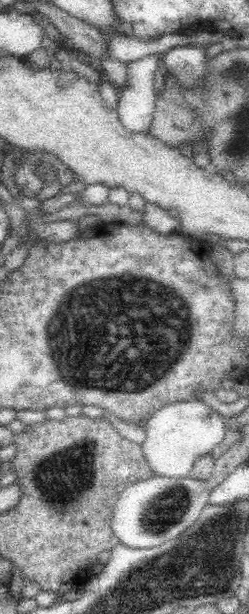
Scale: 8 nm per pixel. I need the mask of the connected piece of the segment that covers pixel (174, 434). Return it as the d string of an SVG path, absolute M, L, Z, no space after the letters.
M204 401L174 402L158 409L146 423L141 444L152 471L168 477L186 477L194 462L218 445L225 432L226 421L216 408Z

